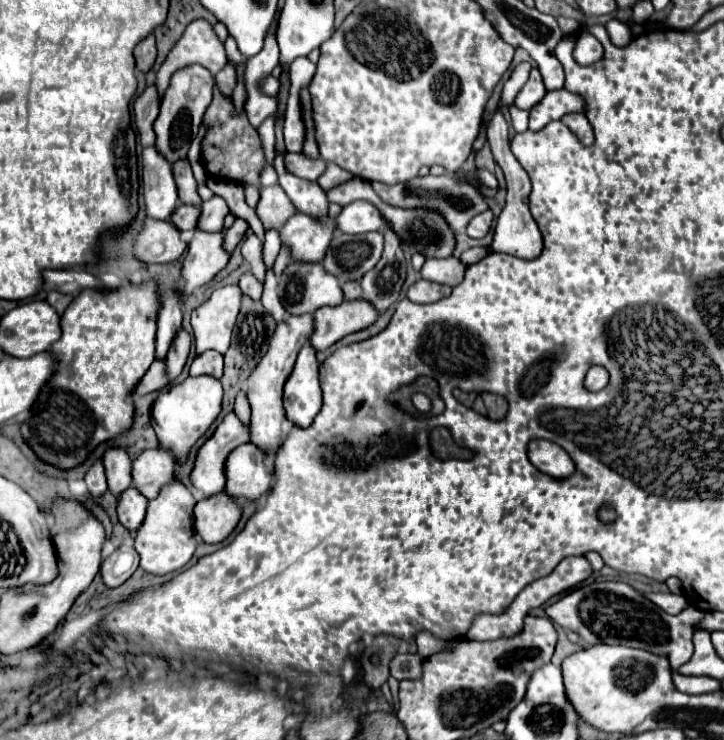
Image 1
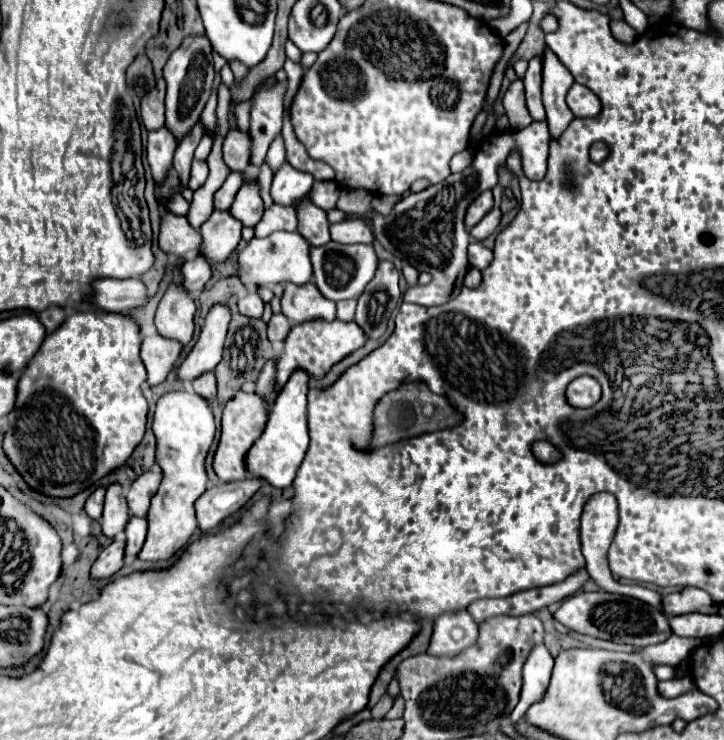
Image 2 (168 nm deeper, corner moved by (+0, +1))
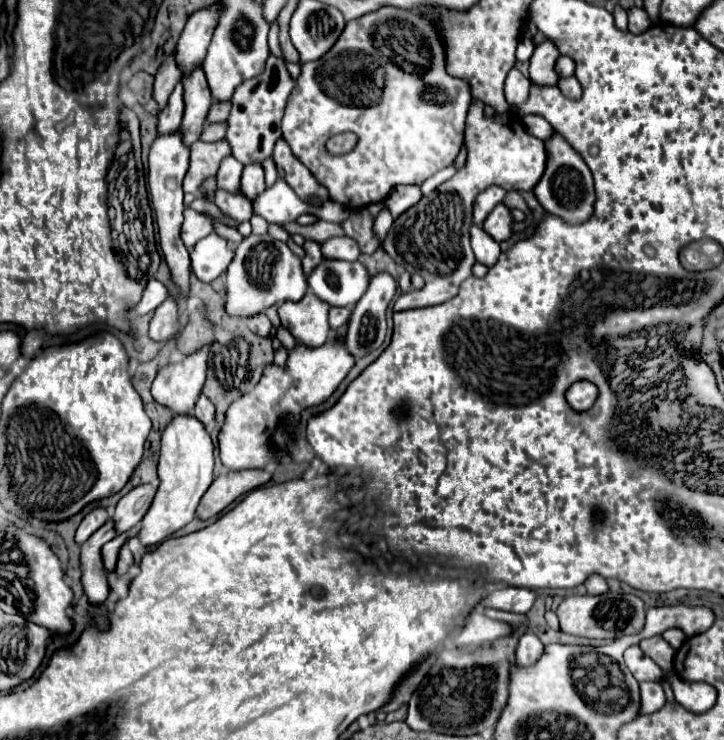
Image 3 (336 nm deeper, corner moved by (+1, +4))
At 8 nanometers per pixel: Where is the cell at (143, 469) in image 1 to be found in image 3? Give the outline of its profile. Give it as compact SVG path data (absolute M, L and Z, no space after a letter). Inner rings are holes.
M145 483L145 485L139 485L135 489L131 489L127 495L121 497L121 501L117 503L117 509L115 509L115 529L117 533L125 533L129 531L131 527L135 527L143 515L147 513L153 497L155 497L155 487Z

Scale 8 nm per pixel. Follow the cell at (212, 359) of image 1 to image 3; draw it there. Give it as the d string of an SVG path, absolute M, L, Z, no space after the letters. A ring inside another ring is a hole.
M201 393L201 395L199 395L199 399L197 399L197 403L195 403L193 413L197 415L197 419L199 419L199 421L209 423L209 421L213 421L213 419L215 419L215 405L209 401L209 397L205 397L205 395Z

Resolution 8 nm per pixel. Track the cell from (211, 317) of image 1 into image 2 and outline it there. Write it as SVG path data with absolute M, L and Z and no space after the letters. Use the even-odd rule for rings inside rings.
M216 304L208 312L198 342L194 344L194 348L190 350L190 354L178 366L178 372L176 372L178 380L192 382L200 374L212 372L216 368L216 364L222 358L228 322L230 322L230 310L228 310L228 306Z

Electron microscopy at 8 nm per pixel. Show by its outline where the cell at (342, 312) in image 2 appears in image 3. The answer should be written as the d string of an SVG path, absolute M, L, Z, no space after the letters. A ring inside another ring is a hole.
M331 307L331 311L329 311L329 325L331 325L331 329L337 331L343 323L347 323L349 315L351 315L349 307Z

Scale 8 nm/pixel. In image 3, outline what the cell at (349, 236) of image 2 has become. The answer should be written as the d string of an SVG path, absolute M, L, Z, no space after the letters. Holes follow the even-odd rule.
M341 235L341 237L331 237L327 239L323 245L323 257L331 257L331 259L347 259L347 261L355 261L361 251L359 245L355 243L355 239Z

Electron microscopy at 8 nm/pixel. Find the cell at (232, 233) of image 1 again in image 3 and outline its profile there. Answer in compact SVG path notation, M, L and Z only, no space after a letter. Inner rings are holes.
M253 163L251 167L243 169L241 191L243 191L243 195L249 201L255 201L255 197L265 191L265 179L263 179L263 167L261 167L261 163Z

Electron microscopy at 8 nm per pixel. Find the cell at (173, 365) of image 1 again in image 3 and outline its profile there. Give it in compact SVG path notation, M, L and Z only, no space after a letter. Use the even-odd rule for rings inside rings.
M179 131L173 135L163 135L157 137L151 145L149 151L149 193L151 193L151 203L155 209L155 217L157 217L157 227L159 227L159 235L161 235L161 249L165 255L165 261L169 265L171 271L171 279L173 283L179 287L183 297L189 297L191 293L191 285L189 285L189 277L191 277L191 263L189 263L189 253L179 237L179 227L183 223L183 189L181 189L181 181L187 173L189 167L189 149L183 147L181 135Z

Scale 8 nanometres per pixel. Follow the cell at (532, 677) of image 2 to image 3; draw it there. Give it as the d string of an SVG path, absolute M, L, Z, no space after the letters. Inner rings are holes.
M527 631L527 635L523 635L519 639L519 645L517 645L517 651L515 651L515 663L519 667L535 665L541 659L543 649L545 649L545 645L539 641L539 637L533 635L531 631Z

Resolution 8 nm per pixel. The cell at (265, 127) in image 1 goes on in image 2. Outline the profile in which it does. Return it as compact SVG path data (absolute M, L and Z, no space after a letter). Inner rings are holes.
M272 204L262 220L256 224L256 236L262 238L262 236L268 236L276 230L288 230L288 232L294 232L298 226L298 218L296 218L296 212L294 208L280 208L278 204Z

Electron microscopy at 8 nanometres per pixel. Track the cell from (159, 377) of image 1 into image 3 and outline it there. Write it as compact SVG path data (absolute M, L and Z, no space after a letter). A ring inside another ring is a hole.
M169 297L153 313L153 319L149 323L149 337L157 343L167 343L177 333L177 321L177 303Z

